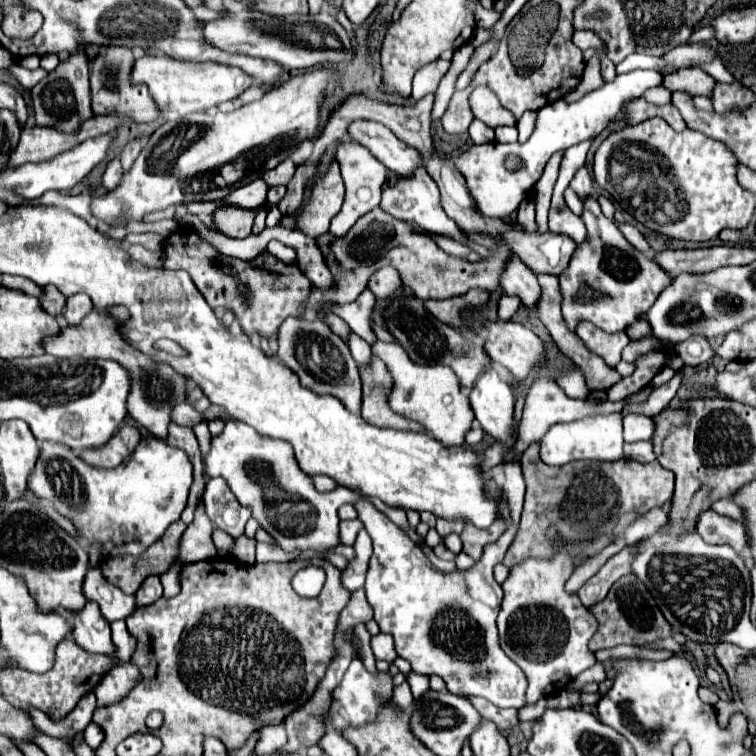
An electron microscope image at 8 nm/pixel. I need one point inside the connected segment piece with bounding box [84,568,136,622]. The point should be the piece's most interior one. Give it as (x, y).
(114, 605)

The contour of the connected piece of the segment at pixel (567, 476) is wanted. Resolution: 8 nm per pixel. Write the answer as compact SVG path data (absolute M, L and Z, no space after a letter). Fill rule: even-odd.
M534 442L526 448L520 462L526 480L526 502L516 540L504 558L506 568L514 568L526 558L552 558L568 544L582 544L600 536L618 536L638 516L656 508L656 502L666 502L674 494L674 474L662 468L658 460L648 464L628 458L614 462L576 460L564 466L548 466L542 464L538 442ZM548 528L556 530L556 540L546 536Z

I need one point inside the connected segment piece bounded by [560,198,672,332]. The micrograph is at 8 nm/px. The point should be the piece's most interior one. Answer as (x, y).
(607, 261)

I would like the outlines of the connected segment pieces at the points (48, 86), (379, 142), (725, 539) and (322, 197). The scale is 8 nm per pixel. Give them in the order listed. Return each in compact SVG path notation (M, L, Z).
M80 48L74 52L66 62L60 62L54 72L50 72L40 84L36 84L32 90L32 104L34 104L34 116L38 126L56 128L66 134L78 132L82 122L90 120L92 108L90 108L90 86L88 86L88 60L84 56L84 50Z
M356 120L348 126L348 136L368 148L374 158L378 158L396 174L408 176L410 170L424 166L424 160L418 156L418 152L402 144L402 140L398 140L384 124L372 120Z
M706 510L700 514L696 530L708 544L728 544L740 554L750 546L746 526L732 518L720 516L714 510Z
M332 160L322 176L316 178L308 202L296 214L296 228L316 238L328 232L330 220L340 212L344 202L344 182L338 160Z

